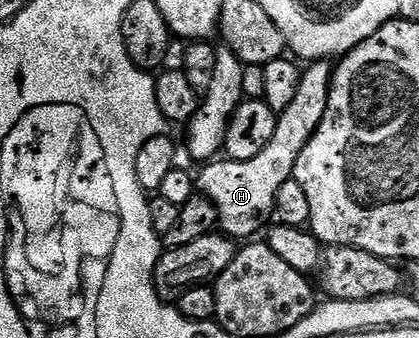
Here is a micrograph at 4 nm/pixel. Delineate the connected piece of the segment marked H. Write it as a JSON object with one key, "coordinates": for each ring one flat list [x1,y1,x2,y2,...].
{"coordinates":[[312,61,303,68,294,102,279,112,274,137,270,137,270,145,266,145,258,157,250,157,250,161,224,157,219,161,205,162,201,166,204,168,200,175,198,171,198,191,206,196,214,209,218,209,218,227,223,234,236,241,248,241,267,219,273,218,274,197,278,197,278,189,282,189,282,185,286,185,286,181,295,176,298,157,302,149,306,149,310,137,326,113,333,70,333,64,328,61]]}

